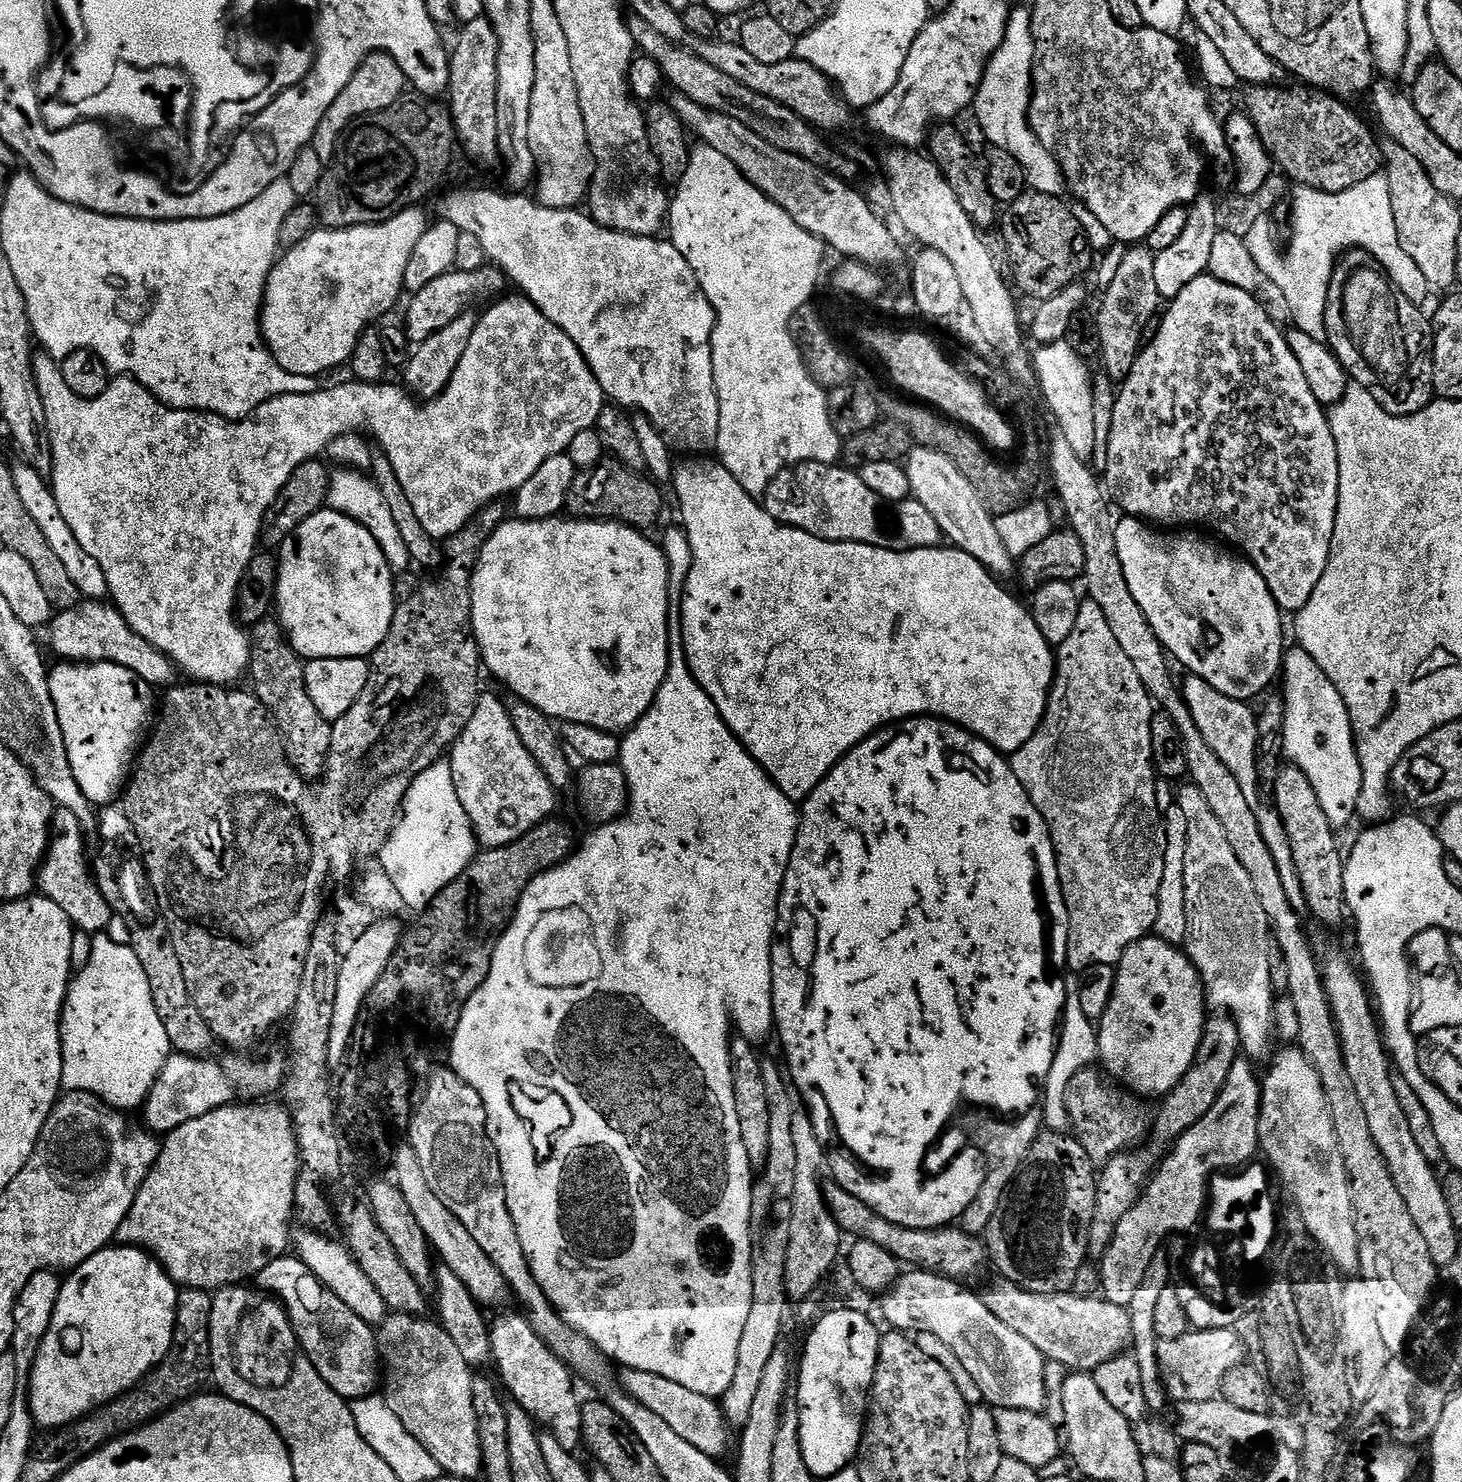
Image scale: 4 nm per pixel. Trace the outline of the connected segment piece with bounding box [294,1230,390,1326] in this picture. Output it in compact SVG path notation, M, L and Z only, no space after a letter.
M297 1231L294 1236L294 1252L300 1261L333 1294L342 1298L342 1302L346 1302L346 1306L350 1306L350 1310L354 1310L354 1314L358 1314L358 1318L362 1318L366 1323L373 1326L383 1324L385 1316L389 1315L389 1306L386 1302L382 1302L382 1294L378 1294L378 1290L374 1290L374 1282L370 1282L370 1278L360 1269L358 1262L347 1247L339 1239L336 1239L337 1241L327 1240L324 1237L327 1235L321 1234L319 1231L303 1231Z

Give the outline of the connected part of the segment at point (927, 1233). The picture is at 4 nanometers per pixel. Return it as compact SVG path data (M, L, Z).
M828 1182L824 1184L824 1201L838 1222L841 1233L852 1235L856 1240L874 1242L874 1246L882 1246L890 1255L899 1260L901 1265L911 1266L916 1270L927 1270L948 1277L957 1282L968 1282L968 1279L986 1264L986 1248L977 1237L965 1232L960 1226L943 1228L907 1228L898 1226L898 1222L890 1222L890 1218L882 1218L862 1198L854 1198L840 1184Z

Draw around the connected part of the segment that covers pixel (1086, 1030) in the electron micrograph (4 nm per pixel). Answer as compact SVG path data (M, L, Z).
M1066 979L1066 990L1068 997L1064 1003L1062 1023L1058 1028L1056 1053L1054 1062L1048 1067L1050 1078L1046 1081L1048 1083L1048 1112L1044 1123L1050 1130L1066 1130L1070 1127L1068 1123L1070 1109L1066 1106L1066 1096L1071 1089L1070 1081L1074 1079L1074 1074L1097 1063L1100 1050L1097 1025L1090 1018L1086 1018L1086 1013L1082 1010L1082 1002L1078 999L1078 979Z

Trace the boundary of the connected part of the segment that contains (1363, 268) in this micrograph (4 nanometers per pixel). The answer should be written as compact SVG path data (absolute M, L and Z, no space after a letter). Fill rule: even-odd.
M1352 250L1339 257L1338 267L1333 271L1332 281L1328 284L1326 343L1338 362L1342 362L1349 377L1370 394L1374 394L1374 402L1378 402L1378 406L1382 406L1382 410L1386 410L1391 416L1413 416L1434 399L1434 324L1420 312L1423 312L1421 305L1410 302L1410 298L1400 292L1400 287L1388 279L1374 257L1367 252Z

